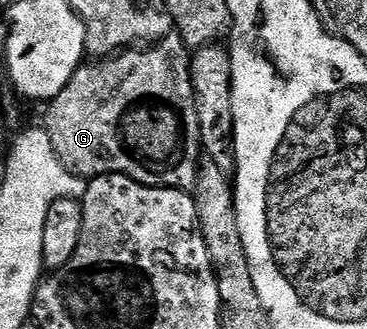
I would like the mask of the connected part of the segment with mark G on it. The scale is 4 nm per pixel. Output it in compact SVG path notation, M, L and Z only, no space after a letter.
M172 31L166 37L162 37L160 41L148 44L146 47L128 47L110 57L104 57L91 63L95 65L90 65L90 63L80 65L79 70L73 75L73 79L69 83L65 83L65 87L61 87L58 95L52 97L46 106L46 109L48 109L45 128L53 143L53 149L57 151L57 155L65 168L70 173L75 174L75 176L84 179L116 173L117 175L125 175L142 185L160 185L162 189L194 190L201 172L201 166L199 166L201 142L199 131L195 124L195 120L197 119L195 93L189 87L191 83L191 55L192 50L188 49L186 43L179 37L178 33Z

